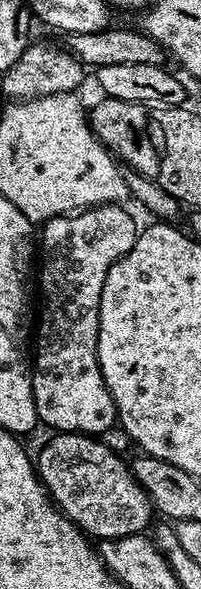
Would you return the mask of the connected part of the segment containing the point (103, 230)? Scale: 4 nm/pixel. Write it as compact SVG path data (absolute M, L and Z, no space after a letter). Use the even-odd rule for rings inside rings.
M121 204L108 206L90 206L87 210L78 210L72 214L61 214L58 218L51 218L44 223L39 230L39 274L41 270L41 282L39 278L39 321L35 326L35 357L31 362L33 372L33 395L35 396L35 408L37 409L37 421L42 427L50 426L53 432L68 432L70 434L87 434L90 436L105 436L112 426L118 425L115 400L103 380L103 372L99 368L97 359L97 333L99 332L99 304L103 296L103 280L107 280L107 272L111 264L115 264L135 244L139 233L139 226L133 223L131 215L125 211Z

